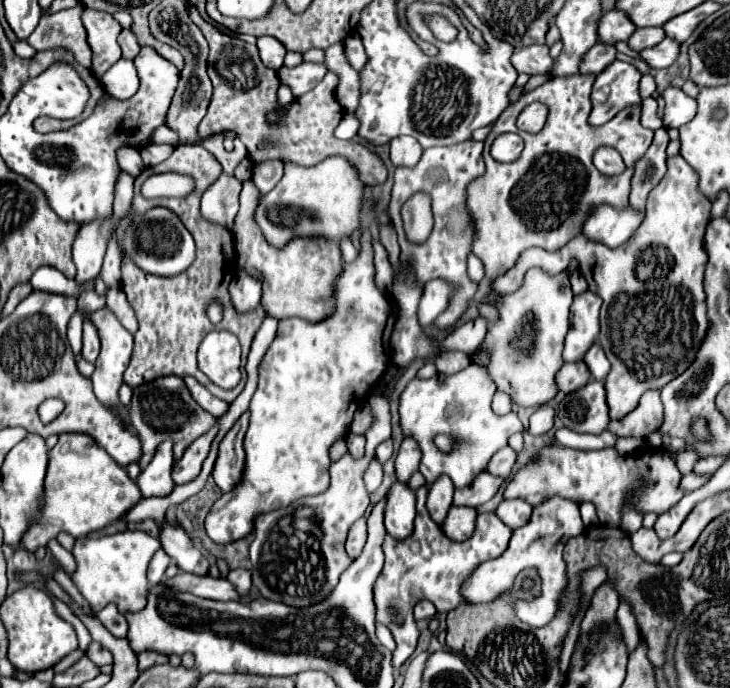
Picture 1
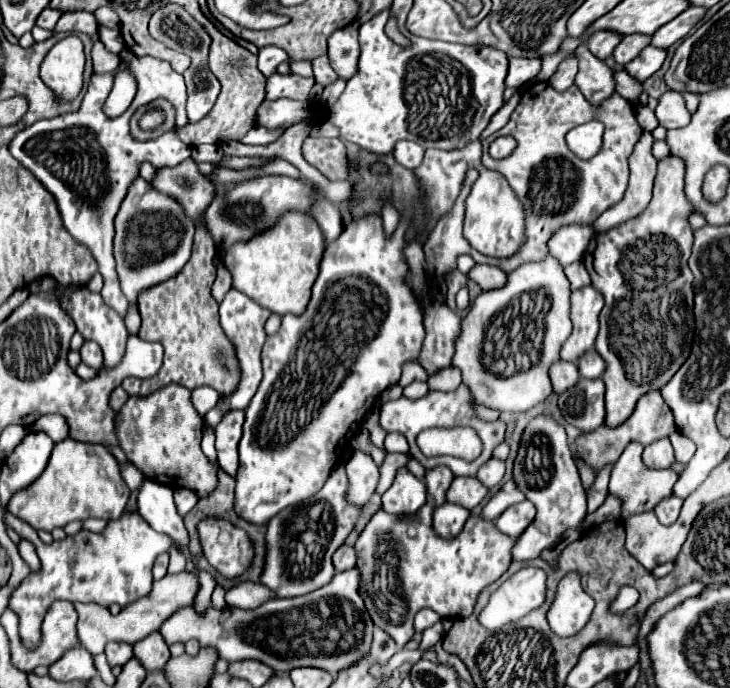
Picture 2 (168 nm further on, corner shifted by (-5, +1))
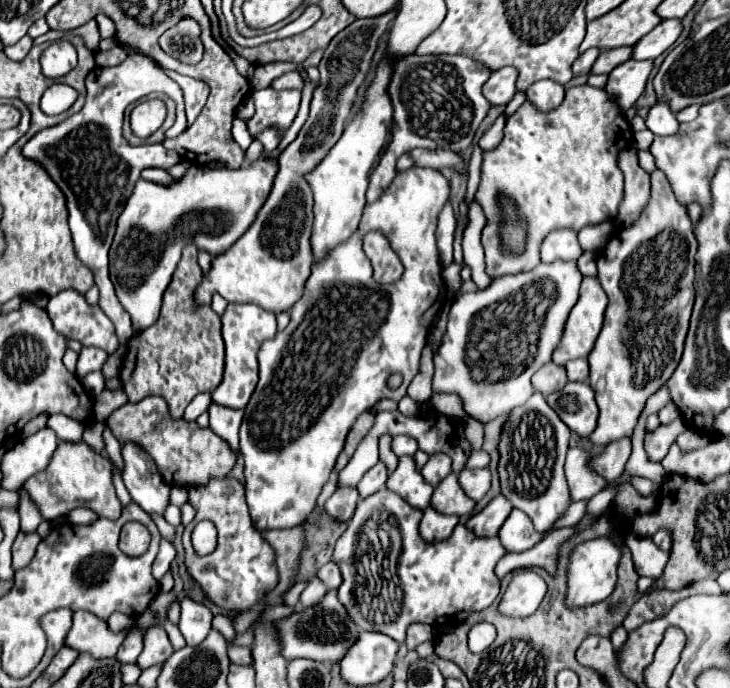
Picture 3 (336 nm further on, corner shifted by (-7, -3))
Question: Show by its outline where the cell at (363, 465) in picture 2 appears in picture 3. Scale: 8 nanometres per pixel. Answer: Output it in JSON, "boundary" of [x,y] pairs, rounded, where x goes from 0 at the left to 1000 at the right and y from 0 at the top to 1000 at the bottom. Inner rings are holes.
{"boundary":[[[463,709],[449,727],[447,727],[447,750],[463,756],[463,759],[477,759],[488,741],[493,721],[488,709]]]}

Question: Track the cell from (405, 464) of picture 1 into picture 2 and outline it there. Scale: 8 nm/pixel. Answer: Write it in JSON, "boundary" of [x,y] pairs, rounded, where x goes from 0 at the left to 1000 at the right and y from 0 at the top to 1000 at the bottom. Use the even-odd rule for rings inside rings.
{"boundary":[[[529,660],[529,669],[521,677],[521,701],[518,701],[518,709],[510,724],[522,725],[523,715],[529,715],[529,709],[534,709],[534,703],[540,701],[545,680],[553,680],[559,674],[559,669],[562,669],[559,660]]]}

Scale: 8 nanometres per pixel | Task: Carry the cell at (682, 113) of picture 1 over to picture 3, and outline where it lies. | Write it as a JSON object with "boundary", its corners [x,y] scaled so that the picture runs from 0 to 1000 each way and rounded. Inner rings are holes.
{"boundary":[[[901,148],[890,157],[885,183],[896,198],[918,198],[929,192],[929,174],[926,166],[915,157],[912,148]]]}

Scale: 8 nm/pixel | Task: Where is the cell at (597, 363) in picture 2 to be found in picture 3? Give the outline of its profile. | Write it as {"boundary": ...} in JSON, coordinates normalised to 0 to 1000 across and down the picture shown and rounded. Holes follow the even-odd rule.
{"boundary":[[[781,523],[773,535],[775,535],[775,547],[781,555],[803,555],[805,552],[805,526],[803,523]]]}

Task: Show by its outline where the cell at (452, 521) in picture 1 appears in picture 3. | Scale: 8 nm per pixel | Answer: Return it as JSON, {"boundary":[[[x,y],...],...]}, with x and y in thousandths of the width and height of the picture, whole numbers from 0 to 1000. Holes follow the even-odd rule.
{"boundary":[[[584,738],[581,753],[575,759],[575,779],[584,788],[603,788],[619,776],[625,762],[627,762],[625,750],[608,750],[592,738]]]}

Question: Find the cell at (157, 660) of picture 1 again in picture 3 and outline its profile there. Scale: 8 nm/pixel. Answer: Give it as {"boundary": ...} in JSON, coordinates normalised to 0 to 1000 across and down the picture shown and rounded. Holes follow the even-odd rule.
{"boundary":[[[219,910],[200,913],[200,919],[197,919],[197,945],[189,953],[189,968],[195,974],[200,974],[205,968],[222,965],[225,959],[230,959],[230,953],[236,948],[238,948],[238,942],[236,942],[225,913],[219,913]]]}

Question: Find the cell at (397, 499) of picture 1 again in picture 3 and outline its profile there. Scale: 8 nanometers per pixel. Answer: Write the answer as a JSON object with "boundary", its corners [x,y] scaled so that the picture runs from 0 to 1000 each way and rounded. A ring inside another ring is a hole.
{"boundary":[[[548,663],[545,680],[532,692],[529,706],[548,718],[562,735],[567,738],[586,738],[589,735],[589,721],[595,715],[595,706],[578,698],[575,683],[570,680],[570,672],[564,663]]]}

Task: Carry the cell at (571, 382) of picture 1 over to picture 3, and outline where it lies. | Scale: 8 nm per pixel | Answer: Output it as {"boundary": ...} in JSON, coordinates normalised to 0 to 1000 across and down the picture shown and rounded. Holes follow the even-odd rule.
{"boundary":[[[751,526],[745,529],[732,547],[729,547],[729,561],[734,570],[751,576],[762,567],[767,567],[773,558],[775,558],[775,541],[773,541],[773,532],[764,532],[759,526]]]}

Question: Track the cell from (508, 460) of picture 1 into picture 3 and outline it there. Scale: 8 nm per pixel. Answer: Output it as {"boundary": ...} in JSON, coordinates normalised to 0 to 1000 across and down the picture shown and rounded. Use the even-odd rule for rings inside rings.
{"boundary":[[[666,680],[660,683],[636,683],[627,689],[627,701],[638,721],[644,721],[649,730],[655,730],[671,709],[671,686]]]}

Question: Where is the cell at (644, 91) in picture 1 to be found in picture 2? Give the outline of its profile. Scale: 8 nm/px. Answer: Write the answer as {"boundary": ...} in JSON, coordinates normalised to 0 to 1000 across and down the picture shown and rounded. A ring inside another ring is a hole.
{"boundary":[[[847,102],[841,108],[844,135],[866,150],[875,150],[875,140],[881,134],[881,124],[864,112],[856,102]]]}

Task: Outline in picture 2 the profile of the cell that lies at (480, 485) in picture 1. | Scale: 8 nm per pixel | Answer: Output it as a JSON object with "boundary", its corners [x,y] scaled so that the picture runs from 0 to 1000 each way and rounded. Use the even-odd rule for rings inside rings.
{"boundary":[[[622,695],[611,724],[619,733],[630,733],[630,735],[647,741],[666,724],[668,715],[671,712],[652,695]]]}

